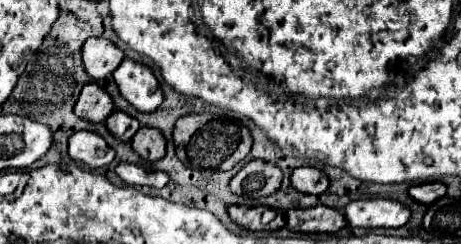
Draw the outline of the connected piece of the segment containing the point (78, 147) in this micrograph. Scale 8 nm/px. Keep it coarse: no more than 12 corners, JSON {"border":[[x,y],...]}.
{"border":[[99,134],[69,138],[69,156],[95,170],[115,152]]}

